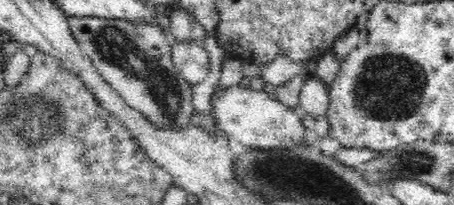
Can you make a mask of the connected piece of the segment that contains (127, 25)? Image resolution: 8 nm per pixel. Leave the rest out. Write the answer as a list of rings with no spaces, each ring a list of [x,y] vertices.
[[[68,17],[68,22],[79,42],[81,49],[91,58],[95,69],[105,81],[123,97],[127,105],[138,109],[149,121],[159,129],[186,129],[193,112],[191,86],[181,77],[172,60],[172,47],[167,42],[165,32],[155,24],[133,23],[107,19],[102,17]]]

